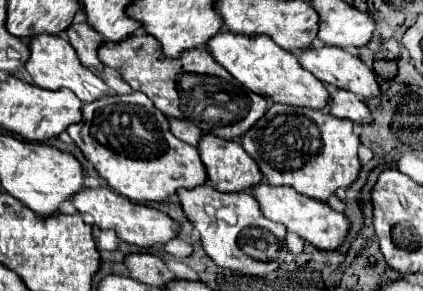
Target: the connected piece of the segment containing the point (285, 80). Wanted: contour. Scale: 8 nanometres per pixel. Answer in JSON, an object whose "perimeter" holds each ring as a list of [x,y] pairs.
{"perimeter":[[[220,31],[214,39],[210,39],[208,49],[212,57],[236,81],[240,81],[250,91],[262,95],[270,103],[284,103],[292,107],[310,107],[310,109],[324,109],[330,103],[330,93],[326,85],[314,79],[314,75],[310,75],[310,71],[306,71],[298,63],[296,55],[282,51],[280,47],[274,47],[274,43],[270,43],[270,39],[266,37],[250,39],[246,35],[234,35],[230,31]]]}

